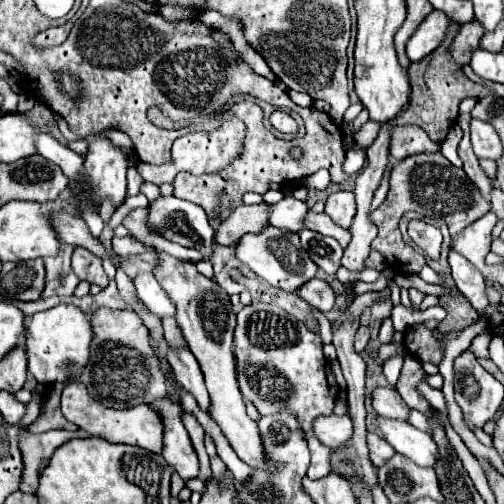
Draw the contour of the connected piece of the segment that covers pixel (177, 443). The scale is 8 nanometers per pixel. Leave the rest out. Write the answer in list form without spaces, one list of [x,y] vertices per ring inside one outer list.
[[[160,398],[154,402],[154,408],[160,412],[162,420],[164,420],[164,460],[184,478],[184,480],[192,480],[198,478],[200,472],[200,464],[198,464],[198,456],[192,448],[190,436],[184,430],[182,424],[182,406],[170,402],[168,398]]]

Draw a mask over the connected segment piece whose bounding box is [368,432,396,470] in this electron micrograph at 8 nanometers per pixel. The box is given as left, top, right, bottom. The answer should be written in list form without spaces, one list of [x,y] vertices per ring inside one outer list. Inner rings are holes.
[[[368,432],[368,448],[370,448],[370,462],[374,466],[374,470],[378,470],[382,466],[382,462],[388,462],[396,450],[392,450],[392,446],[388,446],[388,442],[384,438],[380,438],[378,434]]]

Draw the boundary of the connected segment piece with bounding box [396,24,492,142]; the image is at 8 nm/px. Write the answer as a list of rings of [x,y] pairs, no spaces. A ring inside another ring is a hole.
[[[452,24],[450,30],[448,30],[448,38],[446,38],[446,42],[442,46],[438,46],[432,54],[428,54],[420,62],[410,64],[410,70],[408,70],[408,78],[410,78],[410,86],[412,86],[410,108],[396,118],[396,124],[418,124],[436,142],[442,142],[446,138],[450,126],[456,122],[458,104],[462,100],[462,92],[460,92],[462,88],[464,88],[464,98],[472,96],[472,98],[480,100],[480,98],[492,94],[486,86],[468,80],[464,76],[462,68],[456,66],[456,62],[452,62],[448,58],[448,46],[452,44],[452,38],[458,34],[458,30],[460,30],[460,26]]]

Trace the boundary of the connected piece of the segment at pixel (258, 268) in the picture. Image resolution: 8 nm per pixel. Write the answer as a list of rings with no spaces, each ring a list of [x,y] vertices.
[[[266,226],[260,234],[246,234],[234,248],[238,260],[242,260],[250,270],[254,270],[254,274],[258,274],[268,284],[282,288],[286,292],[298,292],[298,288],[304,282],[312,280],[318,272],[318,266],[302,250],[298,234],[284,232],[274,226]]]

